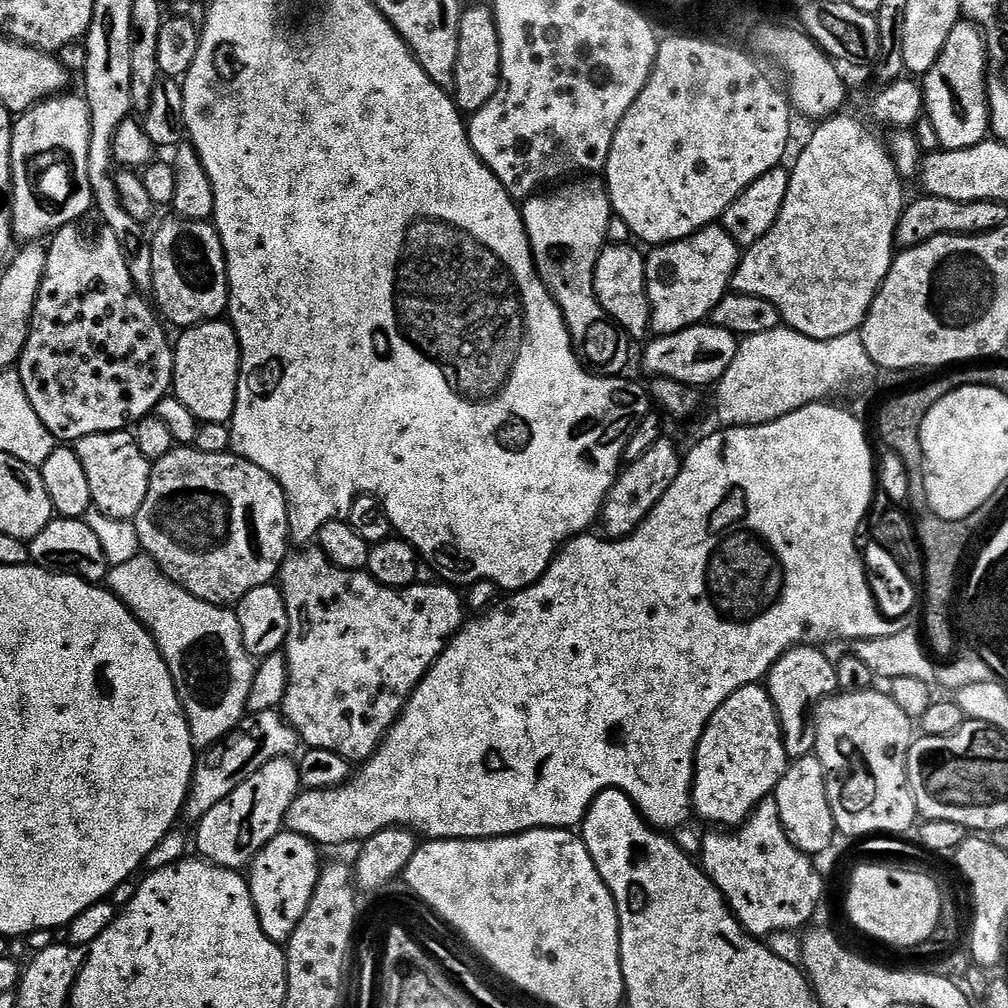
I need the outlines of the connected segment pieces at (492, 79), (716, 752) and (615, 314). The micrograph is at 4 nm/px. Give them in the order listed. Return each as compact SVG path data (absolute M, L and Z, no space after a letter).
M465 7L460 14L458 36L458 62L456 63L456 87L454 99L461 113L471 114L482 110L500 88L500 39L496 29L496 17L491 7Z
M747 684L746 686L742 686L742 690L730 694L730 698L726 698L726 702L722 702L722 706L718 706L718 710L710 718L710 722L702 734L700 745L696 747L696 773L692 779L693 813L695 813L697 817L700 815L706 823L712 824L708 826L719 826L724 830L735 830L739 828L763 800L769 799L769 797L775 793L778 782L786 774L789 763L790 761L786 754L786 746L784 745L784 731L780 728L780 719L778 718L776 707L770 698L767 687L761 686L760 684Z
M608 244L600 251L598 266L594 270L594 290L598 294L598 302L608 317L636 342L640 339L643 341L644 331L647 333L652 326L652 307L648 301L644 269L646 256L639 250L641 251L639 247L632 244Z

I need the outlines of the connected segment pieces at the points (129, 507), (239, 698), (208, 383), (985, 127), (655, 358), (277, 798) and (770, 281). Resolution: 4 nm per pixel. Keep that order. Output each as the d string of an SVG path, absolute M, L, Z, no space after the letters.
M131 431L90 434L75 441L74 447L86 470L86 482L90 482L90 494L94 508L112 519L135 521L146 492L150 490L153 461L147 460L138 450L136 437Z
M143 554L131 558L130 562L109 567L106 584L136 615L136 619L141 620L144 627L151 632L158 650L164 655L164 661L166 666L170 666L178 698L188 719L192 742L197 749L212 747L238 728L248 712L251 683L254 682L258 664L242 642L242 626L238 626L235 611L228 606L202 602L194 598L194 594L168 579L157 564Z
M219 319L205 320L193 328L183 329L179 335L180 341L177 339L174 344L174 394L201 424L228 424L234 414L240 377L240 343L236 332L231 323Z
M962 18L950 30L946 46L922 77L926 119L938 134L940 148L953 152L978 146L989 135L992 115L988 113L988 44L977 24Z
M711 322L695 324L692 328L687 328L681 332L675 332L669 336L656 336L647 341L648 349L644 352L644 368L649 372L652 378L664 377L673 379L674 382L687 384L689 386L701 386L700 384L715 385L726 374L726 370L730 370L730 362L734 362L734 358L740 349L740 340L730 330L722 330L715 328Z
M285 758L266 762L266 766L262 766L262 770L250 774L250 778L246 782L242 782L242 786L238 786L238 790L226 794L226 798L222 798L222 802L218 802L218 806L214 806L214 810L210 810L210 814L206 814L195 825L196 848L200 851L197 853L209 864L216 864L219 868L247 869L264 849L266 842L270 842L282 831L286 810L290 810L290 806L296 801L296 797L300 795L301 791L298 764L295 759Z
M837 114L828 117L827 120L817 123L812 132L812 137L804 144L796 165L791 165L788 174L788 189L786 190L786 202L778 214L771 230L762 237L758 243L752 245L741 255L740 264L732 276L731 291L741 292L747 296L761 296L766 302L773 304L780 311L781 321L787 327L797 331L798 334L806 334L806 338L815 340L829 340L830 338L842 338L842 334L850 334L857 331L863 325L866 314L886 278L894 259L894 245L898 222L902 218L906 207L904 200L905 181L898 174L898 170L892 161L892 154L887 143L884 144L859 120L856 116L844 116Z

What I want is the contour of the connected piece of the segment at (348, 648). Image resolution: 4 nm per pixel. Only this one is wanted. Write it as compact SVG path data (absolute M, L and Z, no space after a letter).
M308 546L297 552L297 556L289 555L284 561L278 577L288 615L288 633L282 649L288 663L288 689L282 715L309 749L333 751L346 761L363 762L387 738L418 682L464 627L464 600L447 582L387 588L367 571L347 572L334 566L319 547Z

